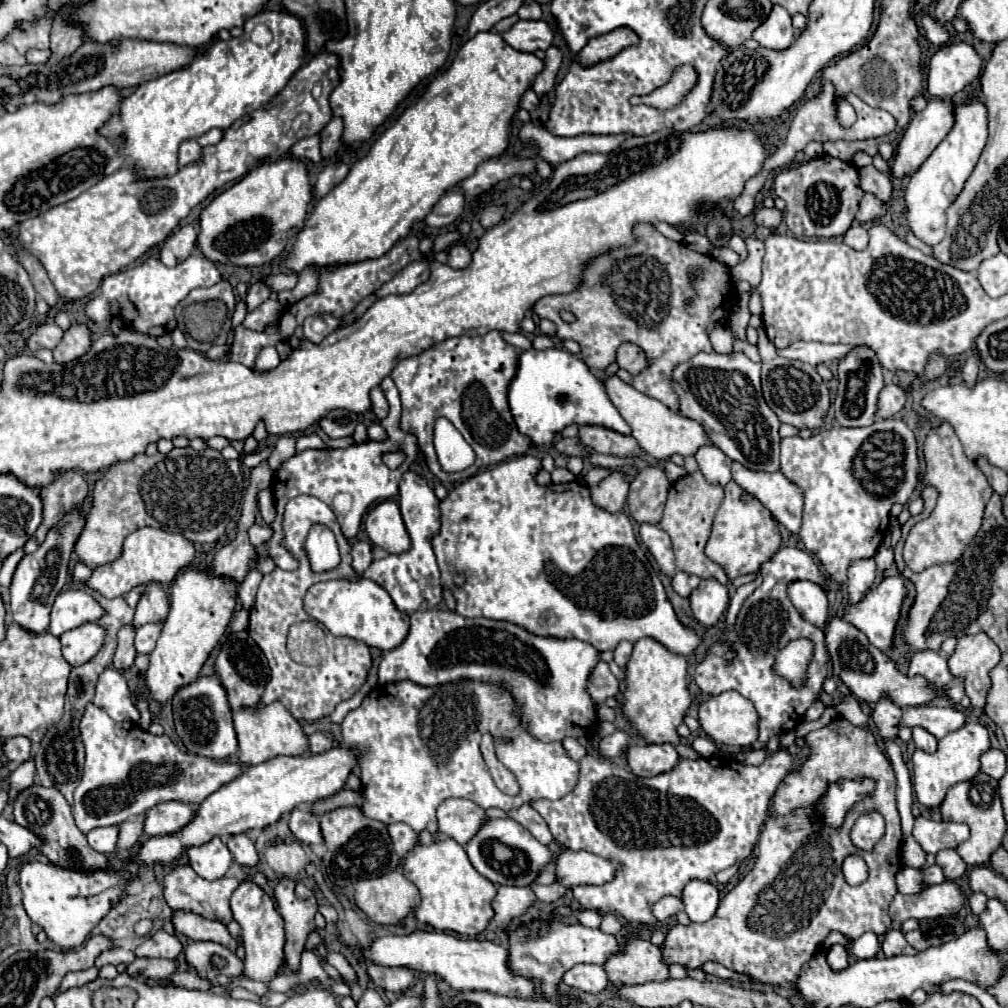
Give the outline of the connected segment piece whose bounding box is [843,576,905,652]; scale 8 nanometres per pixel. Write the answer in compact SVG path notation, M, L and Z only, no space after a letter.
M893 576L893 578L883 578L877 586L871 586L863 598L855 604L849 604L845 608L845 620L851 622L855 628L859 628L867 638L869 642L879 648L879 650L887 650L891 648L893 644L893 632L895 632L895 624L897 624L897 618L899 618L899 610L901 610L901 604L903 604L903 598L905 598L905 586L901 582L899 576Z

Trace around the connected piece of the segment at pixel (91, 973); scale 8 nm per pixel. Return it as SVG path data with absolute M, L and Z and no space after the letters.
M95 966L89 968L89 970L85 970L85 972L71 972L71 974L67 974L67 976L63 978L61 986L59 986L59 994L65 992L65 990L69 990L69 988L73 988L73 986L85 986L87 982L95 980L98 974L99 969Z

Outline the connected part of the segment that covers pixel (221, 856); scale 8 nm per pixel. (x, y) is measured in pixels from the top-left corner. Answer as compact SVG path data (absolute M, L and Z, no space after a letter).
M215 836L203 846L193 846L187 850L191 868L205 880L219 880L225 876L229 866L233 864L233 856L229 848Z

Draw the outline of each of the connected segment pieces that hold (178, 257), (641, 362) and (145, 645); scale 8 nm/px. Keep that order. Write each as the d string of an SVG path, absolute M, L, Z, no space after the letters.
M189 224L181 226L161 246L161 262L165 266L179 264L181 260L185 260L187 256L191 256L195 252L195 242L197 242L197 230Z
M625 342L617 350L617 364L619 364L619 368L627 370L631 376L637 376L639 372L643 372L649 366L649 358L639 346Z
M163 622L159 624L145 624L141 628L137 628L137 636L135 636L135 648L141 654L151 654L151 650L155 648L155 642L161 634Z

